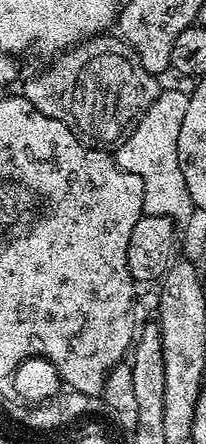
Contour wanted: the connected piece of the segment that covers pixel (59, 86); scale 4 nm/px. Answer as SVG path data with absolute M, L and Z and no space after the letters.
M115 34L88 36L86 40L79 41L67 51L58 53L52 60L55 61L44 72L37 73L24 88L21 88L21 95L33 102L33 106L37 106L41 114L64 124L89 148L114 149L143 117L145 110L153 106L161 91L160 77L145 70L145 66L141 66L141 58L137 58L133 49Z

